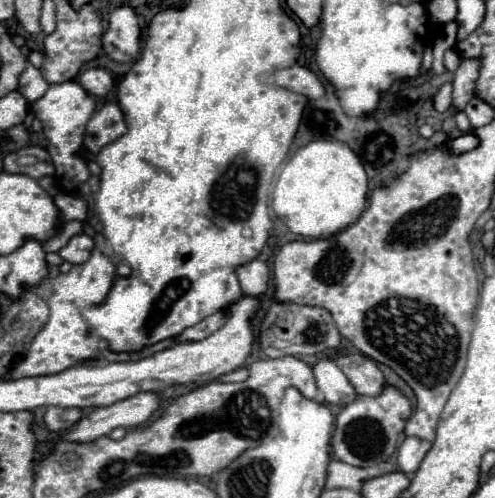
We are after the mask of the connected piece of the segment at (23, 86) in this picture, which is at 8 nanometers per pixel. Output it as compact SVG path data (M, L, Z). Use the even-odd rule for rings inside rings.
M27 65L25 71L19 77L19 93L29 101L37 101L37 97L45 95L45 89L49 89L49 83L45 81L45 77L41 75L41 71L33 65Z

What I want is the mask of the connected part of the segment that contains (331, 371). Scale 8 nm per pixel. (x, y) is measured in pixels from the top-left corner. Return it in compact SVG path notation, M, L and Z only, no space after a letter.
M319 361L313 367L313 375L317 377L317 387L327 403L343 407L357 399L353 385L333 361Z

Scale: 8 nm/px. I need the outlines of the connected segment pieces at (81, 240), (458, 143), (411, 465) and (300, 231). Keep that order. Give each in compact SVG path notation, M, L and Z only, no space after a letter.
M83 233L83 235L75 235L75 237L67 243L67 247L63 247L63 249L59 251L59 255L61 255L65 261L69 261L71 265L79 265L79 263L85 263L85 261L91 257L93 247L95 247L93 239Z
M471 133L463 135L463 137L457 137L453 141L449 141L449 147L453 153L463 153L463 151L469 151L473 147L477 147L477 137L473 137Z
M405 437L403 443L399 445L397 449L397 461L399 461L399 469L405 473L405 475L413 475L423 457L427 455L427 451L431 449L431 443L429 441L423 441L423 439L417 439L417 437Z
M317 139L301 147L283 167L273 191L273 211L277 213L277 217L285 221L291 233L313 239L331 237L333 233L339 233L341 229L357 221L357 217L365 209L365 203L367 203L367 177L361 161L357 161L357 155L349 149L349 145L331 139Z

